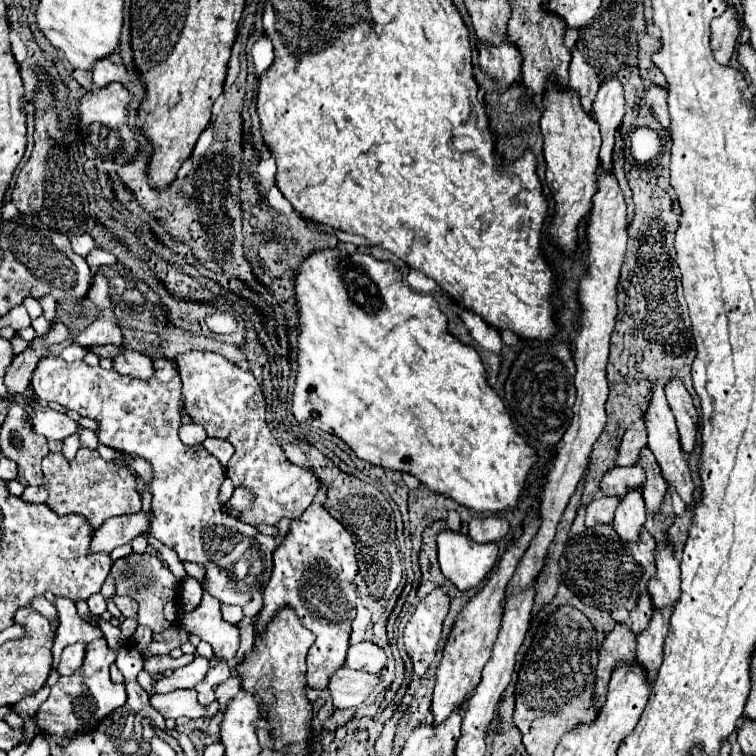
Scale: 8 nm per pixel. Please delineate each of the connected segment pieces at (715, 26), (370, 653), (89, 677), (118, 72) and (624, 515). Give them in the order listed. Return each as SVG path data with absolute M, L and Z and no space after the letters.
M729 5L723 15L711 21L711 47L719 63L727 65L731 61L731 55L735 53L741 31L743 31L743 25L733 5Z
M363 641L363 643L357 643L357 645L349 647L347 665L355 667L359 671L365 669L369 673L379 673L387 665L387 655L373 641Z
M95 639L87 645L87 659L75 675L61 677L53 687L49 699L37 711L37 725L49 735L67 735L89 733L93 731L113 709L123 707L127 701L127 691L123 683L113 683L109 677L109 667L115 661L115 651L107 647L105 639Z
M111 55L111 59L101 59L93 67L95 87L107 87L113 81L127 83L127 75L129 75L129 71L127 71L127 67L119 55Z
M629 491L621 505L615 511L615 519L613 519L613 527L617 531L617 535L625 541L639 541L639 533L645 525L645 503L639 491Z

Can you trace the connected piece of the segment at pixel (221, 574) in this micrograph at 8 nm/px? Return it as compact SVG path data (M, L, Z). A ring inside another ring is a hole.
M47 355L33 371L31 387L39 401L55 401L83 417L99 421L99 441L123 453L145 457L153 465L153 505L155 519L149 535L175 549L181 561L205 565L203 589L221 603L245 605L255 589L263 589L271 577L271 559L277 549L275 537L259 533L253 525L243 523L219 503L219 489L227 477L225 467L203 445L187 447L181 443L177 429L181 425L181 379L177 367L169 359L155 359L155 377L149 383L131 379L113 369L91 367L85 361L67 363L61 357ZM255 547L263 561L259 575L243 579L233 573L237 559L245 549Z

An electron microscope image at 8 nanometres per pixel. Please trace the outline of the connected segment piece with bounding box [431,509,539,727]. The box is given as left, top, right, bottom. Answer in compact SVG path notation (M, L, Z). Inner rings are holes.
M533 509L533 517L523 527L523 535L519 537L519 541L515 541L503 553L499 567L489 575L483 589L477 595L473 595L469 599L469 603L461 609L461 613L459 613L459 617L453 625L451 637L447 639L447 645L443 649L443 659L441 659L441 665L437 669L437 683L435 683L435 691L433 691L431 711L433 711L433 717L435 717L435 723L433 723L435 727L441 725L445 719L449 719L451 713L459 711L461 705L467 701L467 697L473 693L473 689L481 681L481 671L487 665L487 661L491 659L493 645L497 641L497 633L499 633L499 627L501 627L501 613L503 613L501 603L503 603L503 597L505 597L505 587L511 581L515 567L517 567L519 559L523 557L523 551L527 549L529 539L535 533L535 523L539 523L537 509Z

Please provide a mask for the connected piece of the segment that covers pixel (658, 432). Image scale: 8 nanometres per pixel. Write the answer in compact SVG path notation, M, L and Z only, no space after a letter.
M659 383L659 387L655 387L655 391L651 395L651 403L649 403L649 409L645 413L645 423L647 423L647 431L649 431L649 449L657 457L659 467L663 471L663 477L667 479L667 483L671 483L677 489L679 497L689 507L693 507L695 505L695 483L691 479L691 469L689 469L689 463L687 463L685 453L683 453L681 443L679 443L677 423L675 423L675 417L673 417L671 409L667 407L667 399L665 399L665 391L663 391L661 383Z

